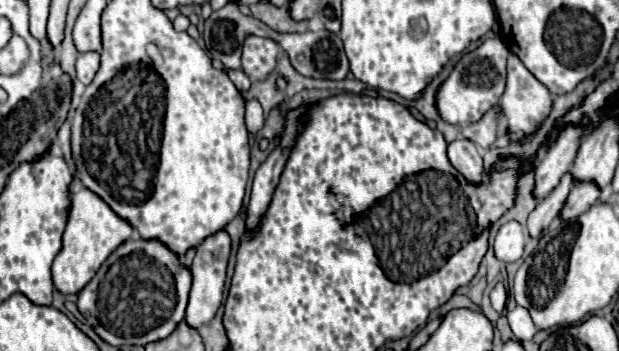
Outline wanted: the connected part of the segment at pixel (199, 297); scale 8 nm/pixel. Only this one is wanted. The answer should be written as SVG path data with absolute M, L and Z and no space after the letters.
M216 232L216 236L208 236L204 244L196 248L196 256L192 262L192 290L190 290L190 300L186 308L186 322L192 328L200 328L202 324L210 322L216 314L216 310L222 304L222 292L224 292L224 280L226 280L226 266L228 266L228 256L230 256L230 238L226 232Z

